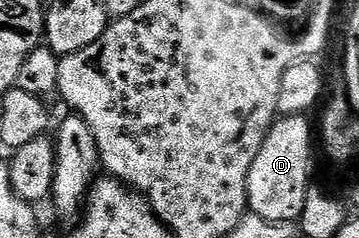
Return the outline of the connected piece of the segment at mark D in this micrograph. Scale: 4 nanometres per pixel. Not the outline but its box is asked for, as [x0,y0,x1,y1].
[247,114,315,222]

